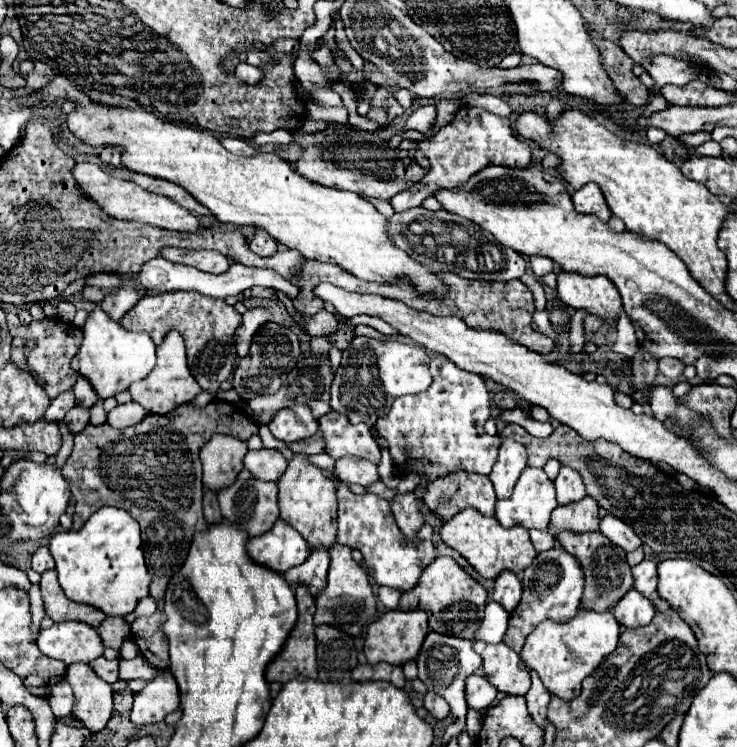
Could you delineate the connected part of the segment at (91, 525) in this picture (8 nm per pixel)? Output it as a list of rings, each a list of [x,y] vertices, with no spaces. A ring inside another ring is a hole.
[[[104,506],[90,516],[82,530],[54,534],[50,538],[50,552],[56,560],[60,586],[74,602],[90,604],[106,616],[126,616],[136,610],[140,598],[150,596],[150,574],[144,562],[140,526],[122,508]]]

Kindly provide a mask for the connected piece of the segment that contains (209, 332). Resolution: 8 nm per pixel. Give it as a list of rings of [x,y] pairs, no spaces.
[[[164,292],[142,298],[120,324],[132,332],[148,332],[156,346],[162,344],[170,330],[178,330],[186,342],[188,368],[196,382],[210,394],[220,392],[220,384],[230,376],[236,364],[234,332],[240,326],[240,314],[224,300],[214,300],[200,292]]]

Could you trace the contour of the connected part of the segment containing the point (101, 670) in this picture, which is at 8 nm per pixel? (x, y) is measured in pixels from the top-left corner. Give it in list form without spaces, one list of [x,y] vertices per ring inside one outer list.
[[[100,656],[90,662],[90,668],[108,684],[114,684],[118,680],[118,660],[106,660]]]

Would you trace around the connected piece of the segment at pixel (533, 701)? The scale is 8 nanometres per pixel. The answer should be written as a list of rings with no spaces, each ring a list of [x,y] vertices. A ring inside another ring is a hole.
[[[532,674],[532,686],[530,686],[528,694],[526,694],[526,704],[528,704],[528,712],[530,712],[532,720],[542,730],[546,730],[546,724],[548,724],[548,718],[546,718],[548,702],[550,702],[550,692],[544,690],[542,680],[536,674]]]

